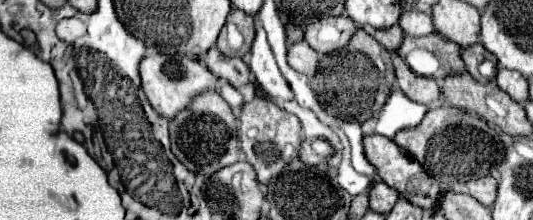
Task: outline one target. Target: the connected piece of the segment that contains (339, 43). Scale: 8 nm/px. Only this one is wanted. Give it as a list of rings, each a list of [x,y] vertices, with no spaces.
[[[334,16],[312,22],[304,28],[304,40],[320,54],[334,52],[348,44],[356,26],[348,16]]]

